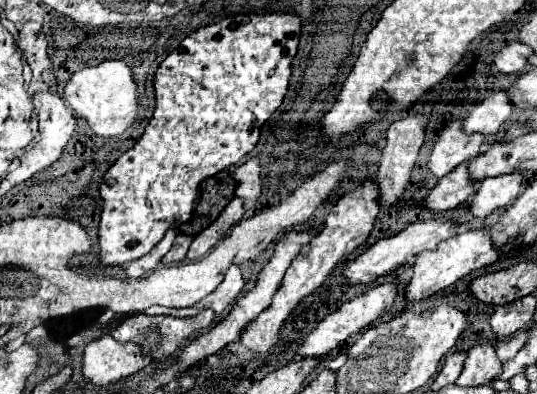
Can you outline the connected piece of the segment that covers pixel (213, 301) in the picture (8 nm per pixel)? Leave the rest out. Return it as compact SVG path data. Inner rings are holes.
M230 266L228 272L226 272L224 282L210 296L200 300L198 304L194 304L190 308L160 308L160 306L152 306L152 308L146 310L146 314L148 316L164 314L164 316L186 318L186 316L196 316L198 312L202 312L206 308L212 308L216 314L222 314L226 308L230 308L236 302L236 298L242 292L242 288L244 288L244 280L242 280L240 268L238 266Z

